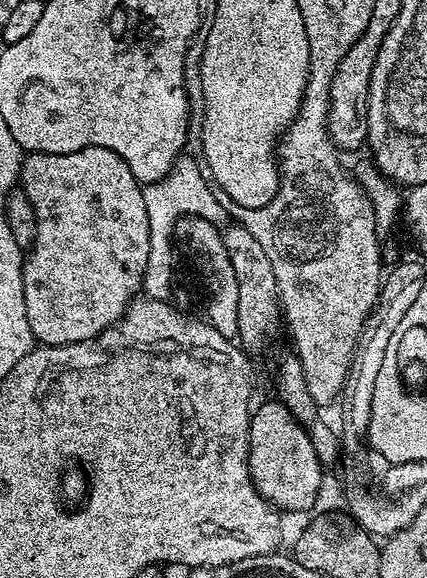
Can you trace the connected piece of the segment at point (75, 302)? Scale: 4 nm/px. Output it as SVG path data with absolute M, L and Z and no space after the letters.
M85 146L80 152L67 154L31 154L22 159L22 176L20 189L32 200L32 208L36 208L36 236L22 264L22 295L24 296L24 312L28 316L28 328L32 328L35 343L44 346L67 346L77 342L92 342L100 332L104 332L112 324L122 319L122 314L130 307L131 302L139 297L142 290L144 272L148 268L148 208L144 208L143 187L132 176L132 168L103 146Z

